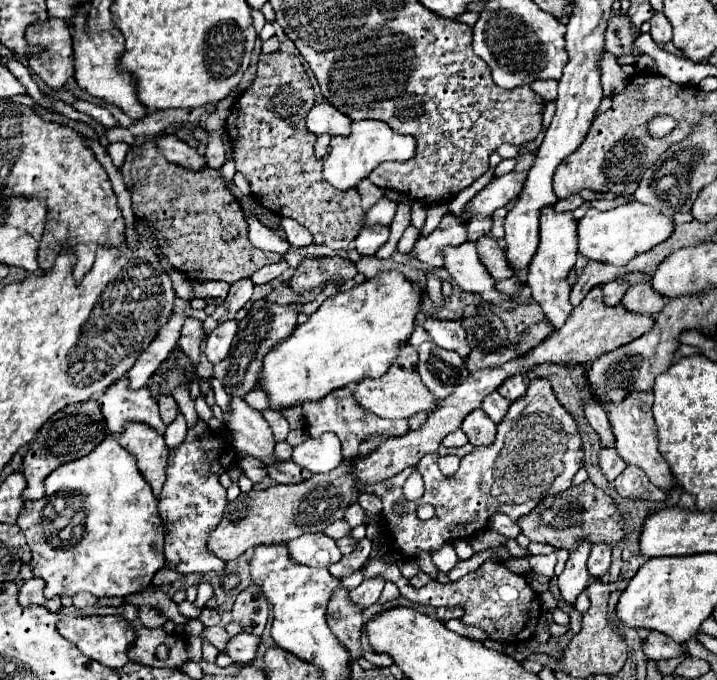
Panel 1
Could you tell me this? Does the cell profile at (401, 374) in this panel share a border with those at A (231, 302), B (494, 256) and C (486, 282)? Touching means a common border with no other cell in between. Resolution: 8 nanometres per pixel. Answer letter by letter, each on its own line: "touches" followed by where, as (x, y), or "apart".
A: apart
B: apart
C: apart

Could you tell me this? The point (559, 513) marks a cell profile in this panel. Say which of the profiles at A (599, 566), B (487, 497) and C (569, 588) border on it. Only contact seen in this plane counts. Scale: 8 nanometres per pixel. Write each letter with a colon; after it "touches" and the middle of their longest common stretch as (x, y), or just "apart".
A: touches (603, 542)
B: touches (537, 504)
C: touches (578, 543)

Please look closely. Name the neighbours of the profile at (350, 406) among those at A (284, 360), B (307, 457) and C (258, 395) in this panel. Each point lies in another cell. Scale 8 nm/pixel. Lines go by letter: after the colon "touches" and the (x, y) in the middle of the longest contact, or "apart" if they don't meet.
A: touches (327, 394)
B: touches (337, 437)
C: apart

